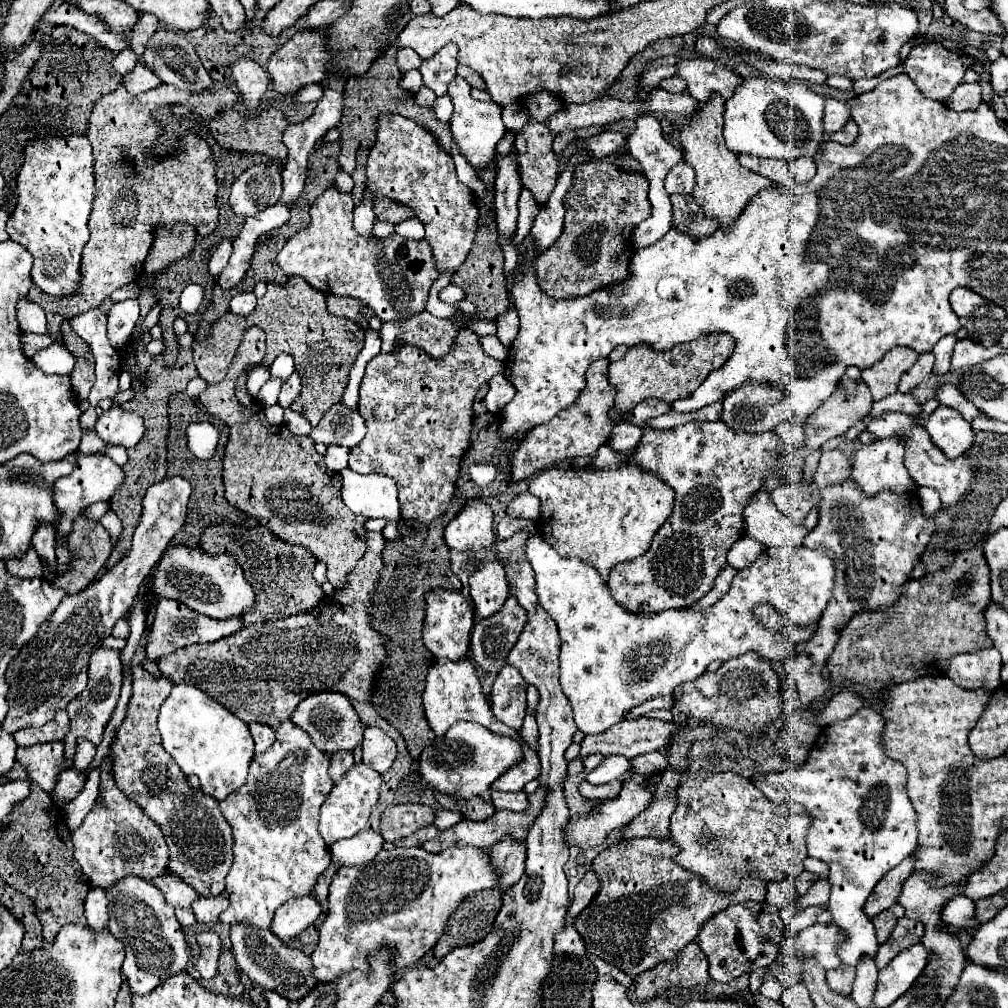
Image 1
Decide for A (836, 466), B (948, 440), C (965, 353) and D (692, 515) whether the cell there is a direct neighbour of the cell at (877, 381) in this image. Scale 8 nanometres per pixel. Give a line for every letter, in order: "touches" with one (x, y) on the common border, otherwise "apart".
A: apart
B: apart
C: apart
D: touches (869, 389)

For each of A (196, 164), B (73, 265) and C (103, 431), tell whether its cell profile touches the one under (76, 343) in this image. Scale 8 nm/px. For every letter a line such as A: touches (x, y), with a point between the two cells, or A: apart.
A: touches (60, 327)
B: apart
C: apart

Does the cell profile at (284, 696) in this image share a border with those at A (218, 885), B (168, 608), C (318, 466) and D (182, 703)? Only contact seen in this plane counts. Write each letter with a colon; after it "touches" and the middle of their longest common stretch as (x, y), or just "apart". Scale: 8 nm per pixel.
A: touches (169, 678)
B: touches (199, 643)
C: touches (356, 563)
D: touches (213, 699)

